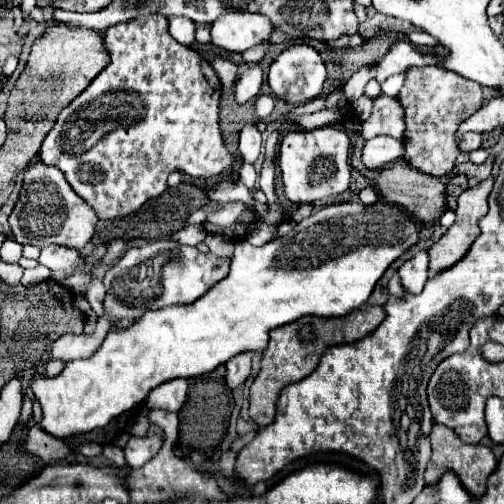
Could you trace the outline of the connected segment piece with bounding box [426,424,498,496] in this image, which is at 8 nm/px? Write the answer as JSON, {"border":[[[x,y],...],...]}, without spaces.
{"border":[[[440,424],[432,426],[430,442],[432,442],[432,458],[430,458],[428,468],[426,468],[426,482],[428,484],[438,482],[444,472],[454,472],[458,476],[460,484],[464,486],[464,490],[468,490],[468,494],[472,494],[472,496],[486,494],[488,476],[498,466],[498,462],[496,462],[490,448],[486,448],[482,444],[466,444],[454,434],[454,430],[450,430],[448,426],[440,426]]]}

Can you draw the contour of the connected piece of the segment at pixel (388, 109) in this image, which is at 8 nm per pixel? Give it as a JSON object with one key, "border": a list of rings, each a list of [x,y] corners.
{"border":[[[378,96],[374,100],[374,108],[370,118],[362,124],[362,136],[366,140],[374,138],[374,136],[392,136],[402,140],[404,134],[404,122],[402,122],[402,106],[396,98],[390,96]]]}

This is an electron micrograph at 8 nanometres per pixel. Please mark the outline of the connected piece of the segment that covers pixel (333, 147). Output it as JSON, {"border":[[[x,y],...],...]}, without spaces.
{"border":[[[322,126],[308,132],[288,132],[280,144],[278,164],[282,170],[282,182],[288,200],[306,204],[338,196],[350,186],[350,138],[336,126]]]}

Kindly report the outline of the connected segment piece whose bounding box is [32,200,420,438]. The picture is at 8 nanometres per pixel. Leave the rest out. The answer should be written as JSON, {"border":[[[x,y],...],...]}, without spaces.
{"border":[[[384,200],[370,206],[362,202],[330,204],[300,220],[298,226],[308,230],[290,232],[264,246],[252,246],[246,240],[236,242],[230,276],[218,282],[202,298],[188,306],[148,310],[134,326],[108,332],[102,346],[88,360],[70,360],[56,378],[36,378],[32,382],[32,392],[42,406],[42,420],[38,426],[56,438],[70,438],[104,428],[120,414],[142,404],[148,392],[166,380],[212,372],[242,352],[264,352],[268,346],[268,332],[278,326],[290,324],[306,314],[320,318],[346,316],[370,298],[376,282],[388,266],[420,240],[420,228],[412,216],[406,216],[400,206]]]}

